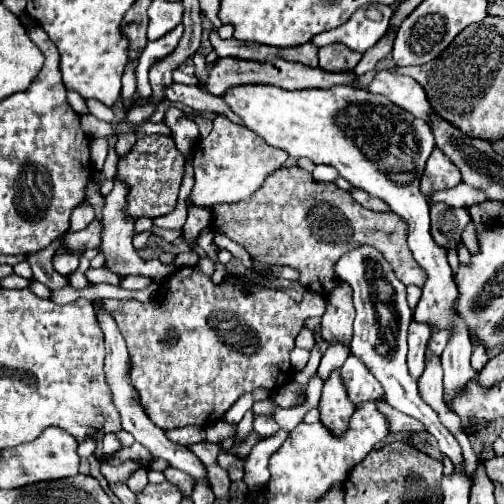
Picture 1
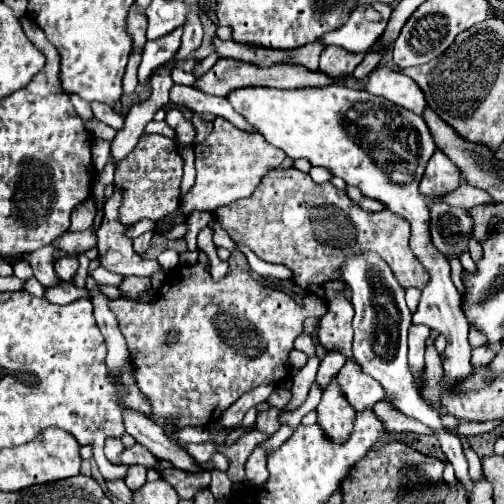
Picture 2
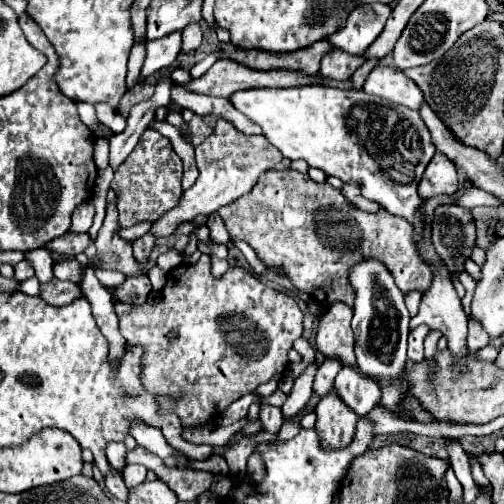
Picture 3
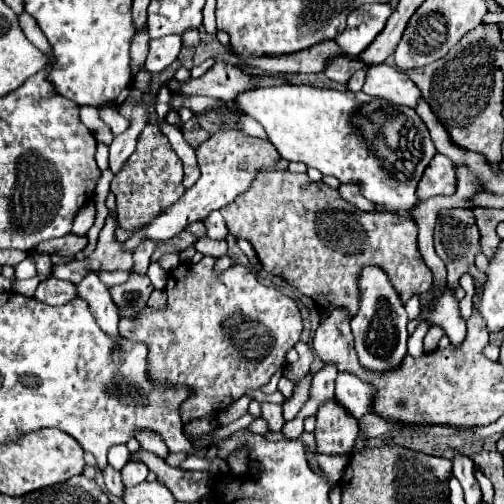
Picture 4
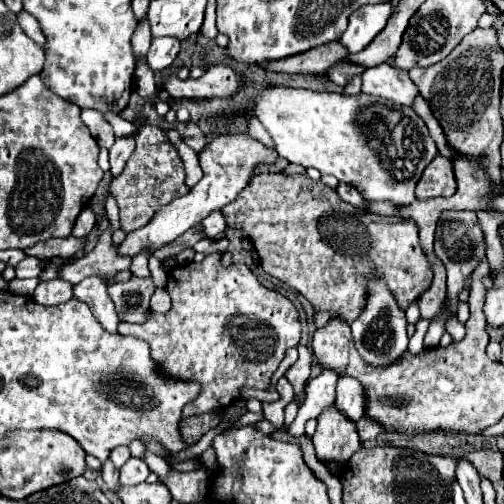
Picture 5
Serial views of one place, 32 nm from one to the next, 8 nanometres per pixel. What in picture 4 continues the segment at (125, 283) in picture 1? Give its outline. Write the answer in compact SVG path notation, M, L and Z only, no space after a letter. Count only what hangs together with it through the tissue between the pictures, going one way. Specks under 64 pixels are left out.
M130 274L130 278L124 284L112 286L110 294L116 306L122 310L122 316L134 316L142 306L146 306L148 296L152 292L152 282L148 276L142 274Z

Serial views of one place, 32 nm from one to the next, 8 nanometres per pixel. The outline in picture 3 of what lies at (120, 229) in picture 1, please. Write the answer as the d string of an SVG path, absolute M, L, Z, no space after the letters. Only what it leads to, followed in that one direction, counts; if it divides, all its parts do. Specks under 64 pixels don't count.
M114 200L106 206L106 218L98 232L98 254L90 262L94 262L98 268L118 270L126 276L134 276L134 274L146 276L156 266L156 262L140 264L134 258L132 244L128 240L120 238L120 234L118 234L120 228L122 226L118 224L118 210L116 210L116 200Z

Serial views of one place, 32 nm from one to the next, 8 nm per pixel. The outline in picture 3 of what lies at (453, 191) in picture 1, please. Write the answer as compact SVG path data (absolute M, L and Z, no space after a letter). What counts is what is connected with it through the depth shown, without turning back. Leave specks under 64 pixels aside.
M470 186L470 188L466 188L466 190L462 192L460 198L454 200L454 204L464 206L466 210L472 210L474 206L500 206L502 202L500 202L500 200L494 200L488 192Z

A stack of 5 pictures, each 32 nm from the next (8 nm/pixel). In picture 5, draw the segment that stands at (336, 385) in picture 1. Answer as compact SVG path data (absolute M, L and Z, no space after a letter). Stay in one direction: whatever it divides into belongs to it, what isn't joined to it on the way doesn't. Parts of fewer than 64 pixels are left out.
M334 404L324 408L318 416L318 428L312 440L318 460L348 462L360 448L356 422L346 418Z

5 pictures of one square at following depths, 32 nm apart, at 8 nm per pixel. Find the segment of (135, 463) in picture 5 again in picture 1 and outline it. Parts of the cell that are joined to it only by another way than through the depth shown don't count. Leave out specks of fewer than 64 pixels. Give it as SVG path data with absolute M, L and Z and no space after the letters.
M138 468L132 478L128 480L128 488L134 492L134 494L140 494L148 484L148 478L146 478L146 468Z

